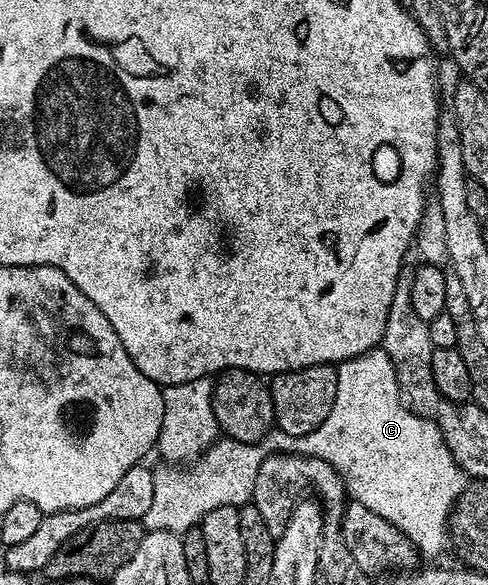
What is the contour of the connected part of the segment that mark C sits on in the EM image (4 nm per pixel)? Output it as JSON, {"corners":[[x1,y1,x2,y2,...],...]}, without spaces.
{"corners":[[377,347,371,349,368,353,359,353,356,357,351,357,349,361,339,362,338,368,336,370,338,375,338,395,334,399,334,407,330,407,330,415,323,420,314,431,308,435,296,436,289,435,286,431,282,431,278,428,273,428,271,432,267,433,260,441,256,442,244,442,234,440,232,438,221,438,220,442,215,443,216,437,221,436,220,428,218,427,218,419,214,417,214,403,212,402,212,387,214,384,212,377,199,377,198,379,190,379,186,383,174,383,173,385,163,386,164,391,164,410,162,411,162,427,160,428,160,437,156,441,155,448,160,449,160,453,168,461,196,461,200,456,202,458,194,467,194,471,190,469,176,469,174,467,156,467,153,470,154,473,154,502,151,503,149,511,144,516,142,522,145,530,147,532,152,532,154,530,164,530,167,533,174,533,177,535,183,535,184,532,195,528,206,514,214,510,216,507,220,506,234,506,236,508,241,507,241,505,249,504,252,501,252,495,254,491,254,484,257,483,258,471,261,470,262,463,268,456,279,455,282,453,292,453,298,457,303,457,306,455,308,459,315,459,317,462,331,465,337,473,340,474,342,478,343,488,346,490,348,488,348,497,353,501,365,504,366,507,374,511,375,514,380,515,383,519,388,520,413,542,416,548,421,554,426,558,436,557,440,552,443,551,444,545,449,544,448,539,448,517,452,513,452,508,454,503,462,495,466,484,466,475,458,467,458,463,450,455,450,451,446,447,446,443,442,439,442,435,438,431,438,427,432,421,425,421,423,417,417,417,411,409,408,408,407,404,402,400,400,395,400,388,398,387,398,379,396,378,396,372,394,371,394,363,390,363,390,355,386,355,386,351,383,347]]}

